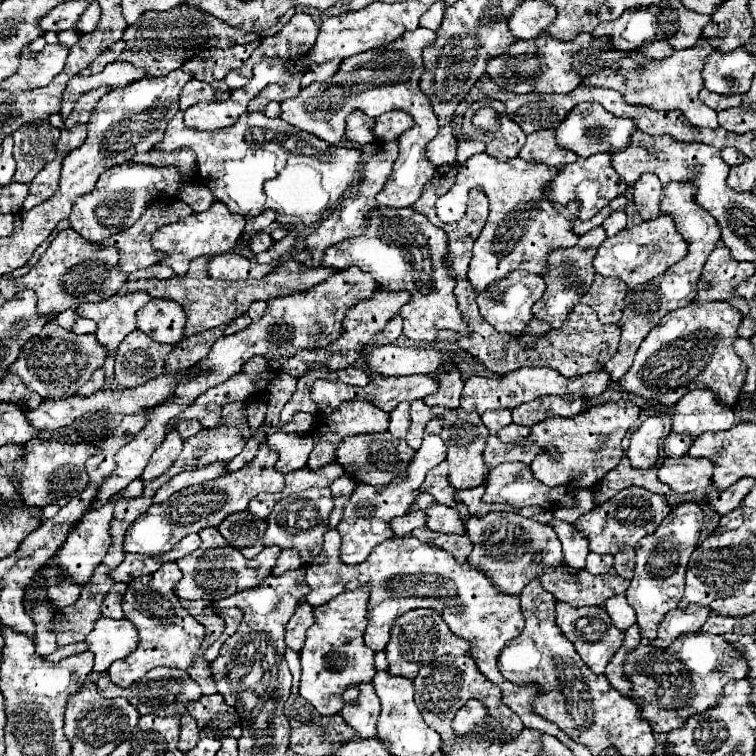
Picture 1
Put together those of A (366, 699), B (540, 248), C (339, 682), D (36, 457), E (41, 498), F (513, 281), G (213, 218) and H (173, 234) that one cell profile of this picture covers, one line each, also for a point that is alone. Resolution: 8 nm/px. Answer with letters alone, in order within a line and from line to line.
A
B
C
D E
F
G H

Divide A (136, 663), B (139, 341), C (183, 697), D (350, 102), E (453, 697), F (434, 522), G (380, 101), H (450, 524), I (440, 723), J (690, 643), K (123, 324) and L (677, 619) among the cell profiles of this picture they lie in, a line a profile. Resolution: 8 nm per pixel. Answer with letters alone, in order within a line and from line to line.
A
B
C
D G
E I
F H
J
K
L

